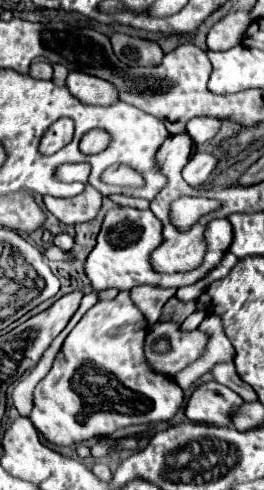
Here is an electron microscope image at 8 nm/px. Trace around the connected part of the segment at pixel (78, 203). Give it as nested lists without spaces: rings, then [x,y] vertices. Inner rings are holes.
[[[85,184],[85,190],[72,198],[53,198],[45,196],[45,206],[51,214],[59,218],[63,224],[81,224],[89,222],[97,216],[103,202],[102,195],[89,184]]]

